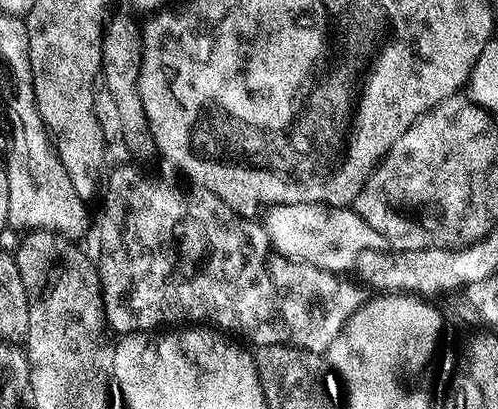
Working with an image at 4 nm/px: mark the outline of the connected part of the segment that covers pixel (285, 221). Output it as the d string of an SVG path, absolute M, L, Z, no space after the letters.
M304 203L276 208L270 215L273 216L267 222L267 235L272 248L289 259L310 263L324 271L349 271L356 265L360 255L368 251L381 253L387 247L385 238L375 233L375 229L371 229L371 225L367 225L349 207L325 208L316 203Z

